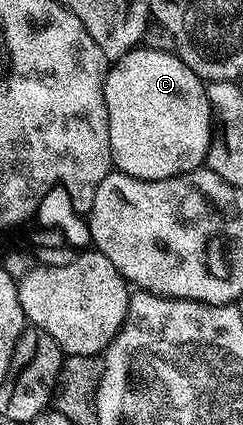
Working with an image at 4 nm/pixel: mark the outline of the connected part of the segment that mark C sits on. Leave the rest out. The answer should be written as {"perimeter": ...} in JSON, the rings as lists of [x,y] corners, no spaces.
{"perimeter":[[[145,46],[134,48],[128,55],[109,65],[102,89],[104,102],[108,106],[110,155],[117,171],[141,180],[163,180],[205,165],[212,139],[212,117],[206,84],[178,55]]]}

